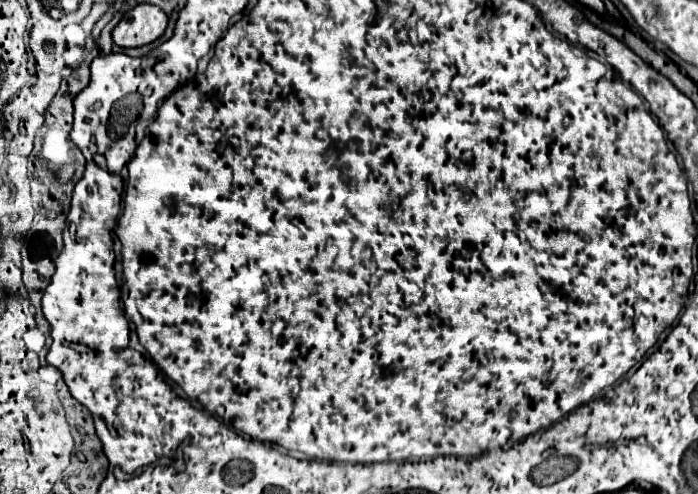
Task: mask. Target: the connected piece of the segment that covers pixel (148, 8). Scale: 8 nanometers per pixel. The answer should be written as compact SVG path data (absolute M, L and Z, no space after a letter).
M138 5L114 27L112 39L118 47L142 47L156 41L168 25L166 13L156 5Z

